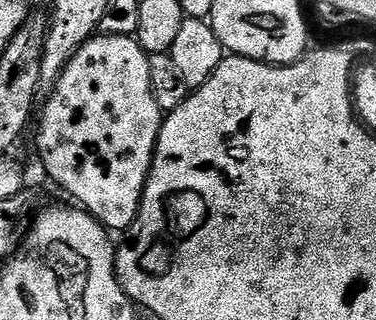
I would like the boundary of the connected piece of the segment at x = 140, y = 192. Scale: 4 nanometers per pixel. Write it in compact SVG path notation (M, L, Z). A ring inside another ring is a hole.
M97 34L82 45L82 49L78 49L78 53L74 53L74 57L70 61L70 65L66 65L66 69L62 73L62 77L58 77L56 86L47 92L48 100L44 103L44 109L39 110L38 122L36 127L36 151L40 154L40 163L44 166L44 171L65 191L68 195L73 195L75 202L79 204L83 210L89 215L95 217L103 227L107 227L109 232L119 233L127 232L128 228L136 219L136 214L140 212L140 202L144 196L144 186L148 180L148 174L152 168L152 158L156 152L156 142L158 141L158 133L162 122L162 113L158 109L158 101L154 101L154 93L150 85L150 61L148 60L148 52L143 51L136 42L135 38L127 35L105 35Z

